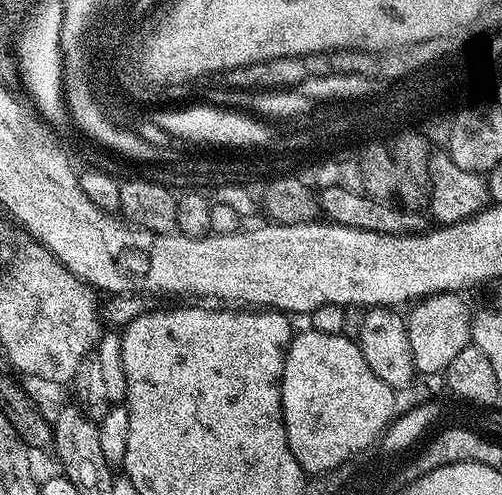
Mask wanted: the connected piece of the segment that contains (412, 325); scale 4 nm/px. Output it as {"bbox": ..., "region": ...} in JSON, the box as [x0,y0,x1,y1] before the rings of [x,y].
{"bbox":[406,292,473,374],"region":[[[456,292],[433,294],[417,301],[412,311],[407,311],[406,325],[412,349],[412,359],[417,371],[423,374],[436,374],[447,371],[449,364],[472,342],[473,311]]]}

